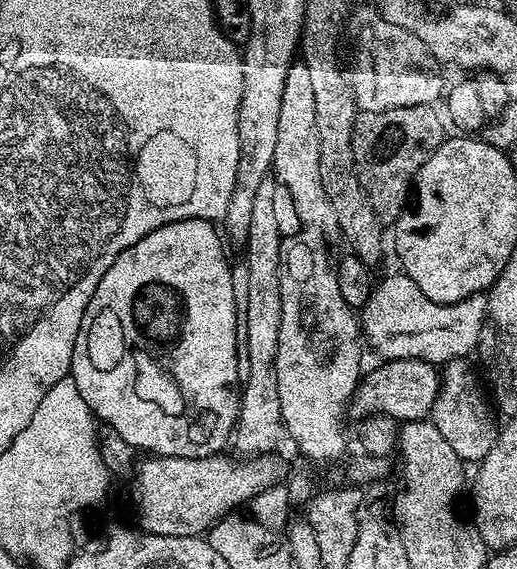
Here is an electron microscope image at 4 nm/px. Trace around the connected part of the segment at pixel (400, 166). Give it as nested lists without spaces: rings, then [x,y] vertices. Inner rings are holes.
[[[413,105],[381,113],[359,111],[355,116],[353,125],[355,172],[359,174],[369,205],[373,205],[373,213],[377,213],[379,222],[384,225],[393,225],[399,220],[412,194],[415,174],[444,141],[445,123],[440,112],[438,115],[435,110],[434,106]]]

